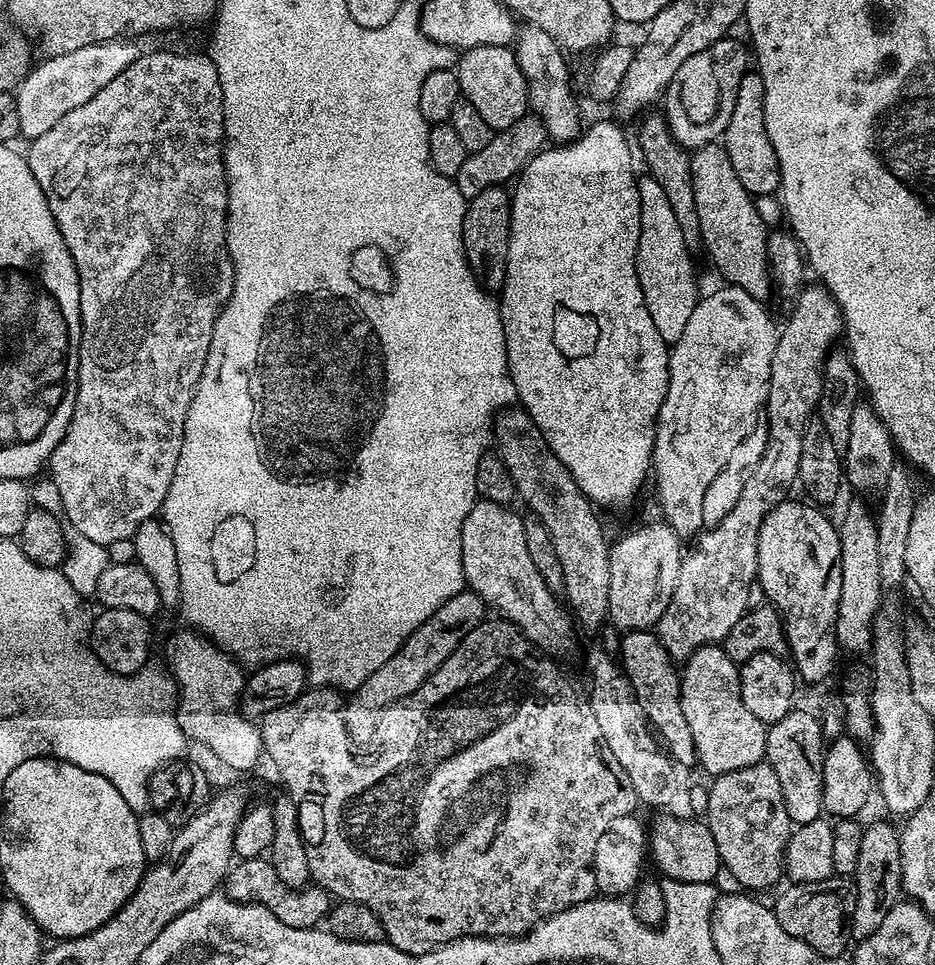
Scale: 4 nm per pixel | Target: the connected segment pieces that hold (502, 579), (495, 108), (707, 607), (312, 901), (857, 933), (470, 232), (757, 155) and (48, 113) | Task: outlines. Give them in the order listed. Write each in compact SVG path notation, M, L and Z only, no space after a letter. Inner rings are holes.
M477 499L462 522L462 570L465 585L482 598L497 617L509 620L541 653L560 658L572 648L573 621L538 574L538 566L526 550L524 516L507 504Z
M509 45L477 46L459 53L454 65L457 80L460 83L460 95L482 114L486 126L494 130L514 126L522 117L529 115L528 87L518 66L515 51Z
M823 286L802 287L792 305L794 305L792 317L789 318L785 328L783 325L779 329L772 359L766 401L768 441L764 444L764 453L761 454L760 461L752 472L752 480L746 481L744 489L737 494L732 509L713 528L705 527L695 537L696 549L689 556L687 553L681 559L678 586L674 586L674 598L670 598L670 606L666 606L666 614L662 614L662 618L656 623L654 629L662 646L676 662L687 660L694 654L694 650L698 650L704 644L720 644L730 634L734 622L738 622L738 618L742 618L748 611L750 607L748 595L753 585L757 583L758 534L770 510L774 510L785 500L787 492L784 491L791 484L795 485L798 480L798 458L802 458L802 434L810 417L817 411L820 396L823 394L824 361L837 343L835 340L844 336L844 315L838 302Z
M268 858L233 863L226 877L226 892L233 900L241 900L243 904L266 906L270 914L278 918L278 922L286 922L286 926L295 928L317 927L327 917L334 904L333 897L319 886L305 886L301 889L286 886L286 882L278 878L278 870L274 870L271 859Z
M876 820L867 825L862 834L862 847L858 852L858 866L854 873L856 905L854 906L851 939L859 942L874 934L886 919L886 914L902 899L902 858L900 857L900 833L897 825Z
M490 186L490 190L482 190L482 194L478 194L478 198L467 201L467 205L468 209L462 218L462 242L464 243L466 262L472 273L476 275L476 280L480 283L481 288L492 294L499 293L506 278L506 262L510 246L510 222L512 221L512 197L507 187Z
M745 71L734 98L734 110L730 114L730 122L726 126L722 143L730 158L730 166L734 166L734 174L738 174L738 182L752 197L779 193L780 167L778 154L774 154L774 146L770 142L770 134L766 134L766 110L764 109L764 79L759 71Z
M132 38L107 40L94 46L82 46L82 50L70 50L70 54L41 59L41 64L39 61L29 71L14 92L14 115L18 118L20 136L28 142L36 140L46 134L54 122L66 118L70 110L82 106L82 102L90 102L90 98L94 98L102 86L114 82L114 78L118 78L126 66L140 57L142 48L136 44L139 43Z

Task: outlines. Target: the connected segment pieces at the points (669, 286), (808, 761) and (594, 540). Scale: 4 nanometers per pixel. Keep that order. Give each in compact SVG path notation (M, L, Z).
M647 174L639 177L640 185L640 233L638 234L638 250L636 251L636 269L638 282L642 286L642 298L646 298L646 306L650 310L650 319L662 334L662 342L669 346L682 338L686 331L686 322L690 322L690 314L698 299L696 292L696 276L692 273L692 260L688 244L682 238L682 226L678 226L678 218L674 215L666 190L654 182Z
M793 710L786 718L778 718L778 722L767 725L766 762L778 774L778 782L782 786L782 802L786 802L786 814L790 814L793 825L821 819L824 812L822 802L822 762L826 737L819 715L812 712Z
M509 406L496 413L492 426L495 455L506 466L516 487L516 495L528 503L527 511L537 516L550 530L558 563L562 566L563 597L574 617L588 632L596 632L608 618L610 602L610 540L604 537L604 528L596 517L597 509L591 500L582 494L578 482L562 466L560 459L550 450L546 438L534 426L528 413L519 406Z

